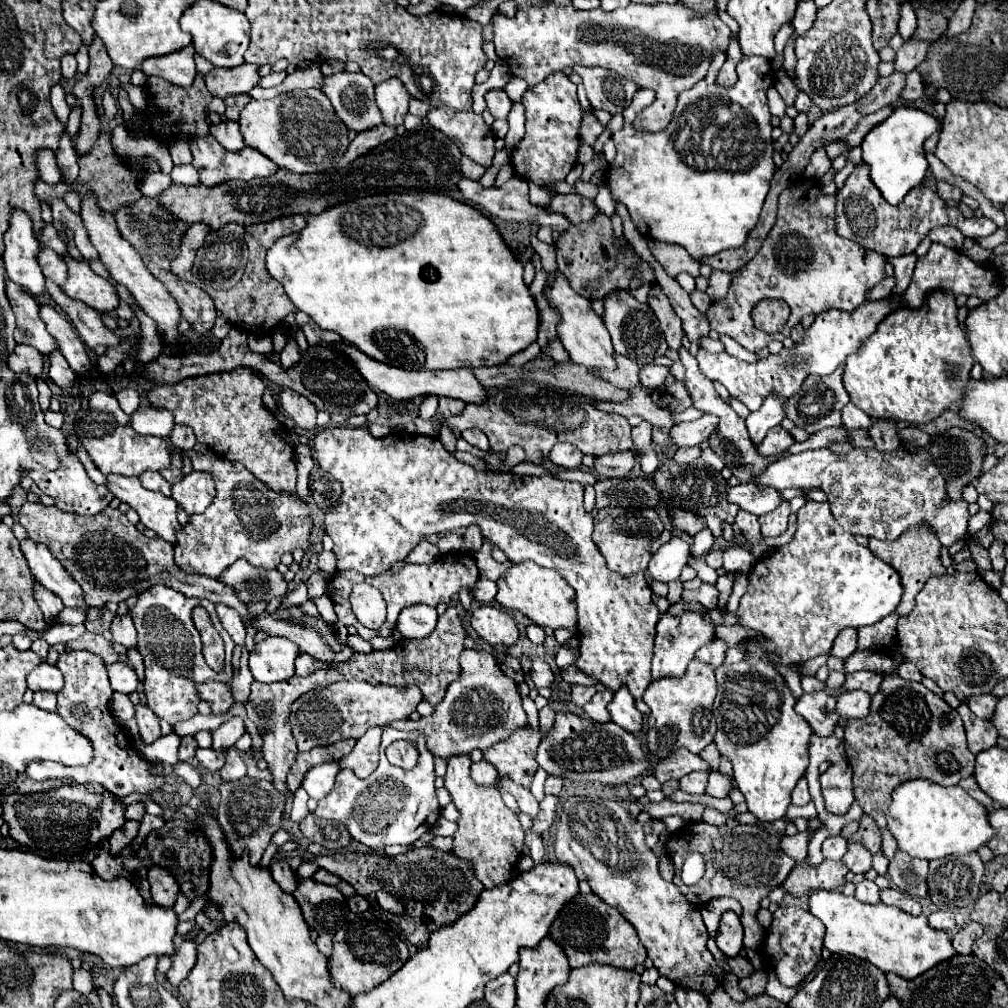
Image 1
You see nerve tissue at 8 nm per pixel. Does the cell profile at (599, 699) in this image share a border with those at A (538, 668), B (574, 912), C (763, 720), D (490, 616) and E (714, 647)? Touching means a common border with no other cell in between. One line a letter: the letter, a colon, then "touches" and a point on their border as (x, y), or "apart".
A: apart
B: apart
C: apart
D: apart
E: apart

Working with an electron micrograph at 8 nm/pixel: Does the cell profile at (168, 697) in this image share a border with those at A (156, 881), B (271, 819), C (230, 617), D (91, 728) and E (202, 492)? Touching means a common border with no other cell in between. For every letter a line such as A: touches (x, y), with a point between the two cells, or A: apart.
A: apart
B: apart
C: touches (221, 622)
D: apart
E: apart

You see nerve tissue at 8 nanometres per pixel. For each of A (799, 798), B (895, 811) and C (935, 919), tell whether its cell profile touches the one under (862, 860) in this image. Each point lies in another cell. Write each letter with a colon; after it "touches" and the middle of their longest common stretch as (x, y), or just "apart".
A: apart
B: apart
C: apart

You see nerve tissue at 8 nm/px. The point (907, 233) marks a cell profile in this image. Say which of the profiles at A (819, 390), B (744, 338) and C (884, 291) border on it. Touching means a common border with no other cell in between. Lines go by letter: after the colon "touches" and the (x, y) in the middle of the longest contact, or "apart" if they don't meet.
A: apart
B: touches (850, 239)
C: apart

